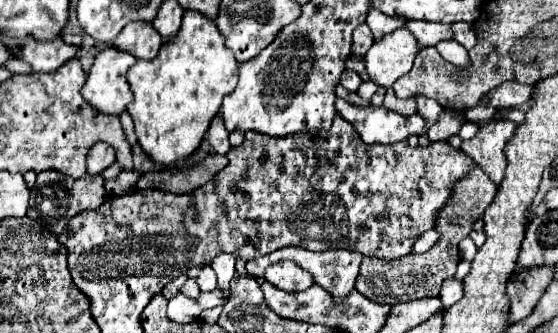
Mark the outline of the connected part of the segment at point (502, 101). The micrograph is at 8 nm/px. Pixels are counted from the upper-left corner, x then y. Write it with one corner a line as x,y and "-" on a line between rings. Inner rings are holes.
506,81
504,85
492,89
492,93
484,95
480,99
480,105
488,105
488,107
506,107
506,109
512,109
512,107
518,107
526,101
530,101
534,93
534,87
532,85
520,85
516,81

